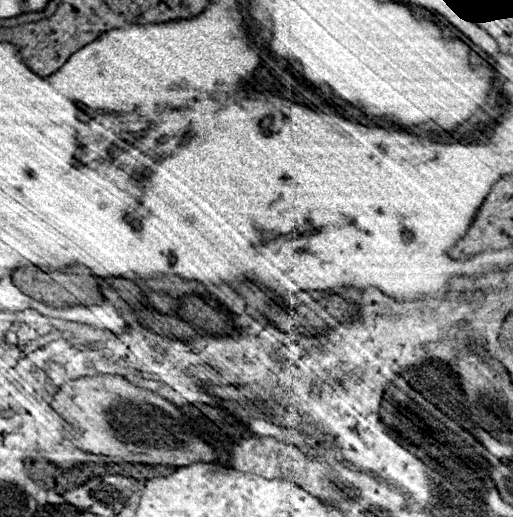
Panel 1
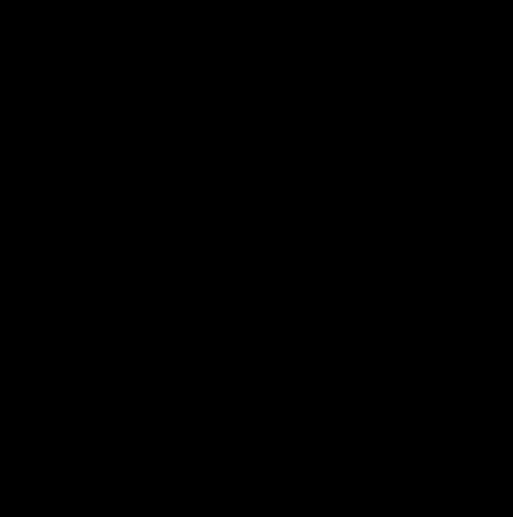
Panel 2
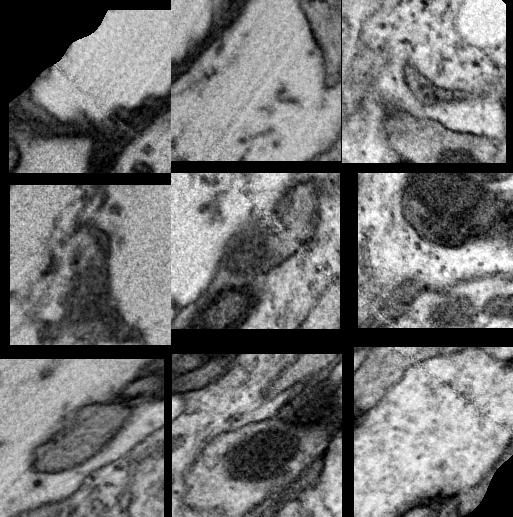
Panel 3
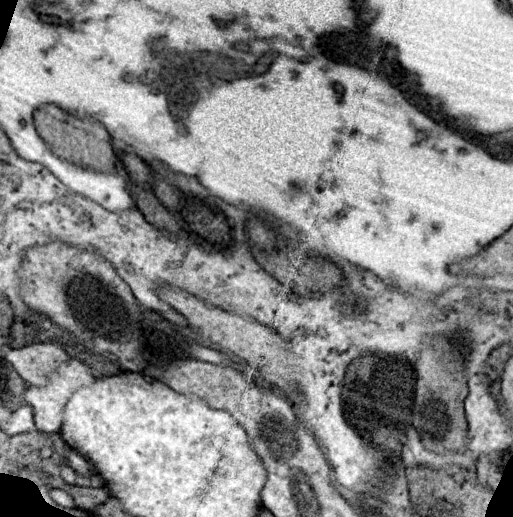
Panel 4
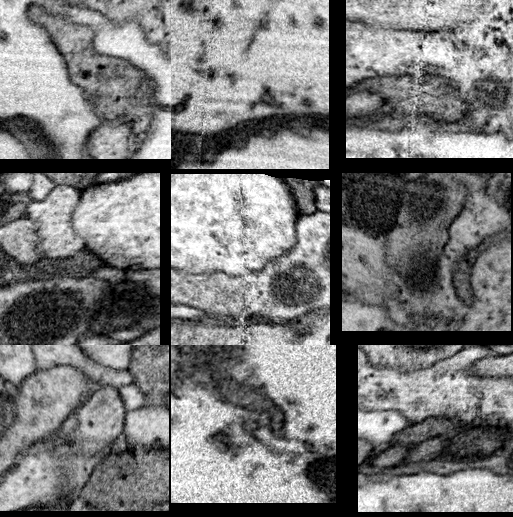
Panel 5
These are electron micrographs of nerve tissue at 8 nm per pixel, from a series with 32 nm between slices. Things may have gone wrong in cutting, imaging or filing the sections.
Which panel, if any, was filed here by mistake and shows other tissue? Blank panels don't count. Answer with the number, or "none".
none

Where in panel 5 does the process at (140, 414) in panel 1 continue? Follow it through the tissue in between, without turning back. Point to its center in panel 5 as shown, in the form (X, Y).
(19, 328)

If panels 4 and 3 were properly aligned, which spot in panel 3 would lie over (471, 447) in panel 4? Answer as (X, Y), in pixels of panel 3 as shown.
(492, 137)

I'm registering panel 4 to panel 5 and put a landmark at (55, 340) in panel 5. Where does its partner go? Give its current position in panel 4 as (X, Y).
(115, 292)

